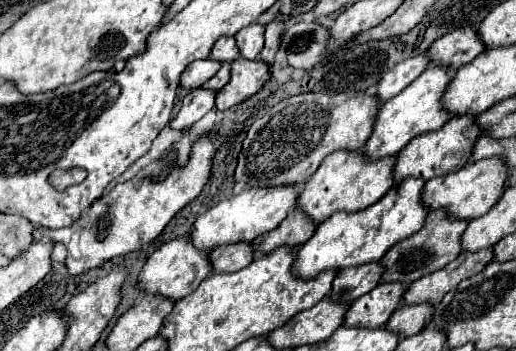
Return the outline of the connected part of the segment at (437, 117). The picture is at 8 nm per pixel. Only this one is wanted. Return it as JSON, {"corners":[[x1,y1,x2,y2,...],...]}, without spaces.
{"corners":[[429,65,409,87,405,87,399,95,393,99,385,101,379,109,373,133,367,141,365,153,371,159,387,157,387,155,397,155,413,137,427,133,427,131,437,131,441,125,445,125,453,113,443,107,441,97,445,95,445,89,449,87,449,79,455,77,455,69,443,67,443,65]]}

